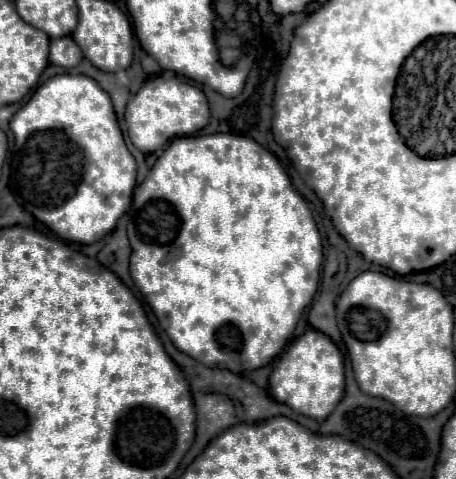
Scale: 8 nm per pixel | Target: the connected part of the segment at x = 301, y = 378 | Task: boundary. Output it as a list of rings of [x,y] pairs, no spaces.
[[[309,328],[281,354],[277,366],[269,376],[269,390],[277,402],[287,404],[303,416],[323,422],[345,392],[345,370],[339,348],[323,332]]]

